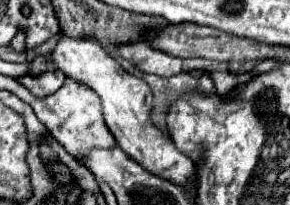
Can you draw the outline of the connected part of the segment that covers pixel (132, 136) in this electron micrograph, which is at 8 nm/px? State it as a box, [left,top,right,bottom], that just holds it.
[50,32,194,184]

